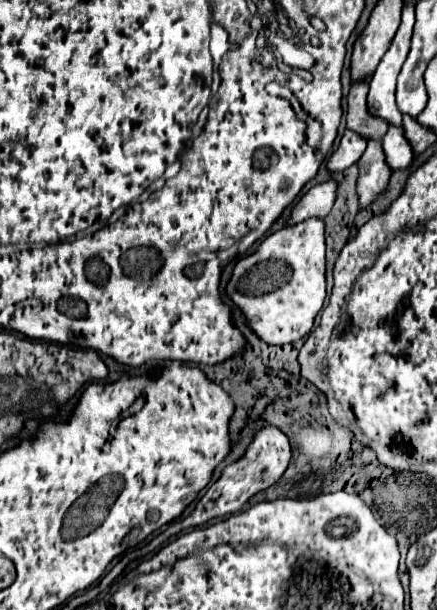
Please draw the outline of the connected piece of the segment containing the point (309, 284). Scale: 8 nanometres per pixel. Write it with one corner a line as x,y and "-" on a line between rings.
319,217
289,225
269,235
255,253
237,261
227,285
231,301
245,313
249,327
271,345
305,337
323,307
325,291
325,223

